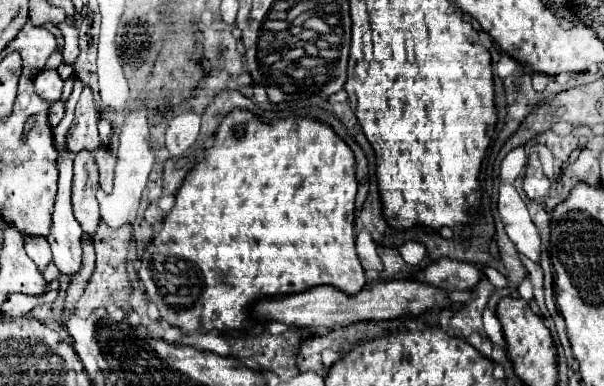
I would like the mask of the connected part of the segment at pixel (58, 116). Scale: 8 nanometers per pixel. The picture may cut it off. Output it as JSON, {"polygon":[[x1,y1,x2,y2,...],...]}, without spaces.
{"polygon":[[60,100,53,103,49,109,49,124,54,129,62,120,65,114,65,103]]}

